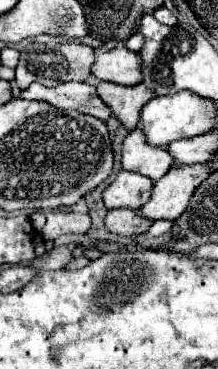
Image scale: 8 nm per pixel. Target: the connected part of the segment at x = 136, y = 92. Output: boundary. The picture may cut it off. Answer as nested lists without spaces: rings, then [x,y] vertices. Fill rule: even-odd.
[[[101,81],[97,85],[97,95],[111,109],[111,115],[119,119],[127,131],[133,131],[137,127],[143,105],[155,97],[153,91],[149,91],[143,83],[135,87],[123,87],[107,81]]]

